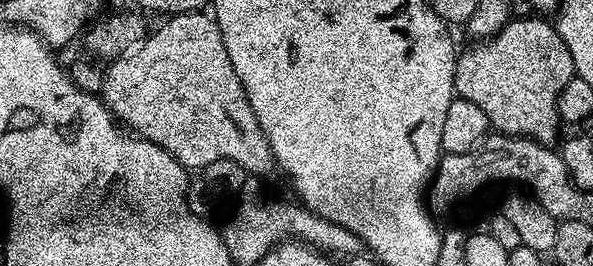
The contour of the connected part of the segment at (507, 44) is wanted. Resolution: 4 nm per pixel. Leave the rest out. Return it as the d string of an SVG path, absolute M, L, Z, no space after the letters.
M510 18L509 24L490 39L474 42L457 57L453 90L460 98L479 105L487 113L494 132L524 135L537 143L558 142L557 102L563 85L575 78L571 53L563 45L556 26L548 18Z

